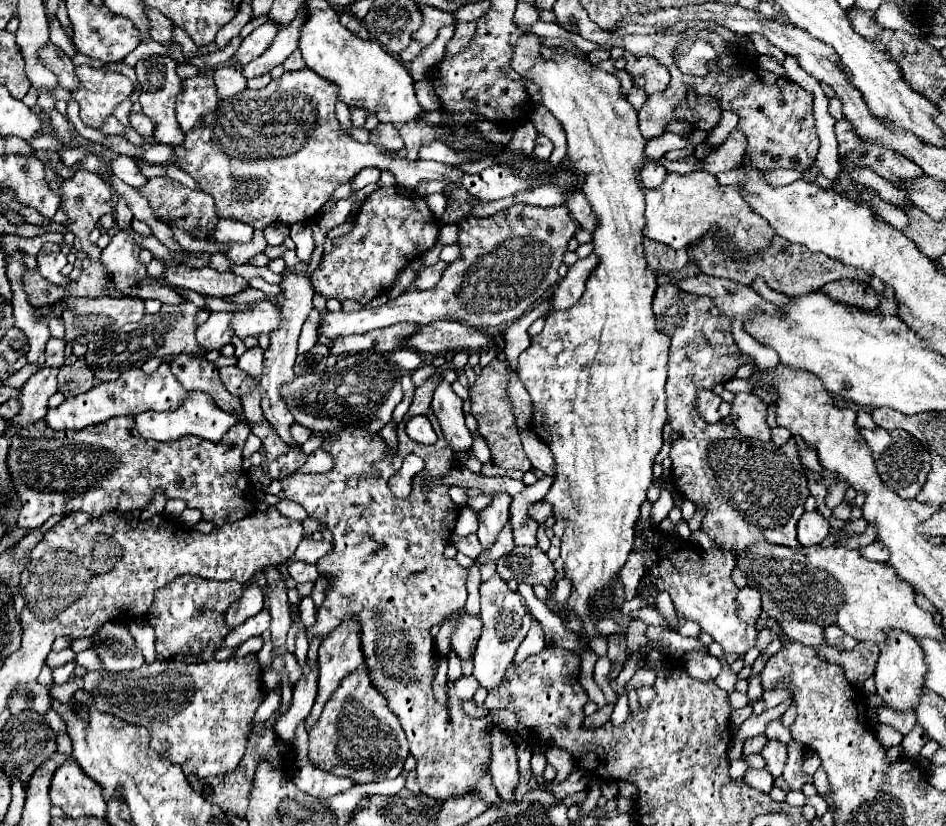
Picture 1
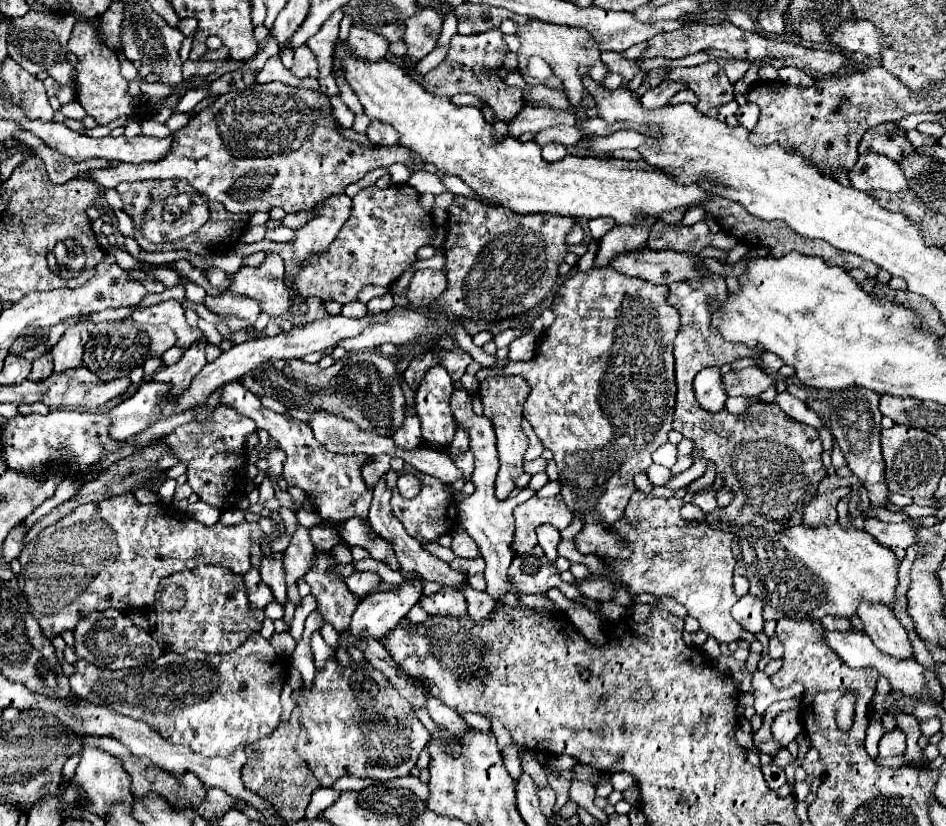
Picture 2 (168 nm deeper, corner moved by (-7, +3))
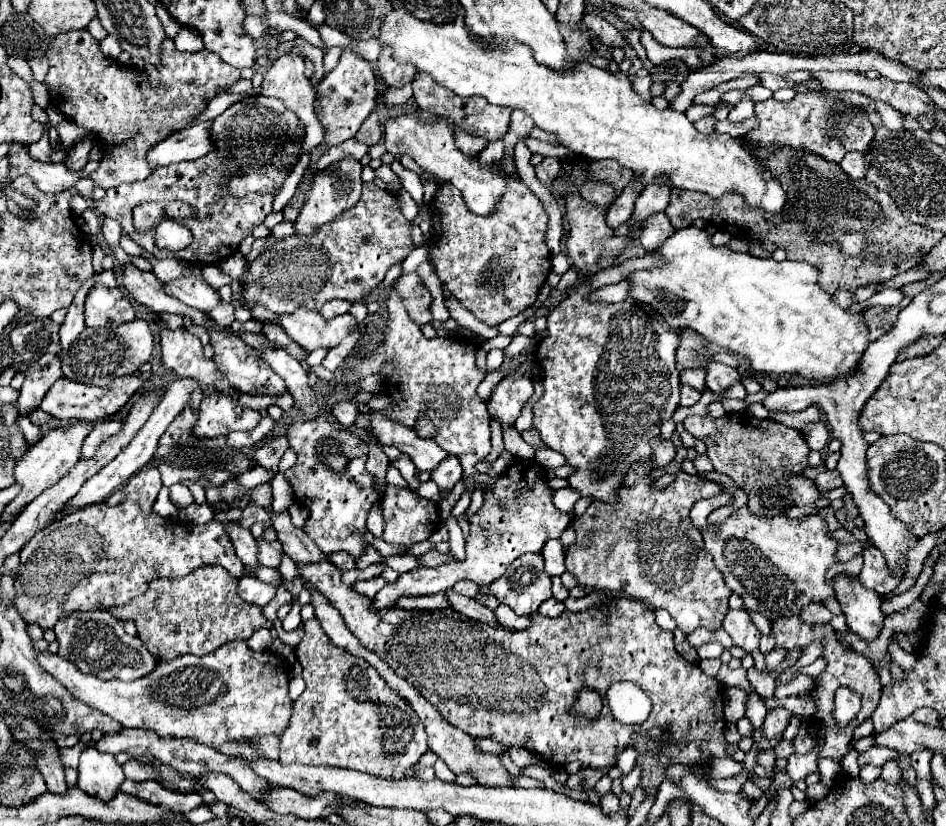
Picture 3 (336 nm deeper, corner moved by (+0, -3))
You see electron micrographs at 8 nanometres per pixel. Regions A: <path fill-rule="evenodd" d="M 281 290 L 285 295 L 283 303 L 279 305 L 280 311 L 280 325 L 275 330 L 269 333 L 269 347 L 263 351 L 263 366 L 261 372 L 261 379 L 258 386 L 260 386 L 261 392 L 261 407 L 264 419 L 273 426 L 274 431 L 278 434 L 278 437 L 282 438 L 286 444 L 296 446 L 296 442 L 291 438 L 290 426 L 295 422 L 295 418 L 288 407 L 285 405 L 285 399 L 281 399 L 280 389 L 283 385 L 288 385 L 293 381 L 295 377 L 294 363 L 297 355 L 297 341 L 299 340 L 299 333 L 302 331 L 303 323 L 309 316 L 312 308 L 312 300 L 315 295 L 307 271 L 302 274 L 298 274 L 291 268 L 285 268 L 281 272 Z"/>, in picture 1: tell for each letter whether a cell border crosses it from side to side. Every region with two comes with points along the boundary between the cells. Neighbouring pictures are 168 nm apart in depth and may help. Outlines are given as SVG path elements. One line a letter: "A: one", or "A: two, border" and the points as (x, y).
A: one

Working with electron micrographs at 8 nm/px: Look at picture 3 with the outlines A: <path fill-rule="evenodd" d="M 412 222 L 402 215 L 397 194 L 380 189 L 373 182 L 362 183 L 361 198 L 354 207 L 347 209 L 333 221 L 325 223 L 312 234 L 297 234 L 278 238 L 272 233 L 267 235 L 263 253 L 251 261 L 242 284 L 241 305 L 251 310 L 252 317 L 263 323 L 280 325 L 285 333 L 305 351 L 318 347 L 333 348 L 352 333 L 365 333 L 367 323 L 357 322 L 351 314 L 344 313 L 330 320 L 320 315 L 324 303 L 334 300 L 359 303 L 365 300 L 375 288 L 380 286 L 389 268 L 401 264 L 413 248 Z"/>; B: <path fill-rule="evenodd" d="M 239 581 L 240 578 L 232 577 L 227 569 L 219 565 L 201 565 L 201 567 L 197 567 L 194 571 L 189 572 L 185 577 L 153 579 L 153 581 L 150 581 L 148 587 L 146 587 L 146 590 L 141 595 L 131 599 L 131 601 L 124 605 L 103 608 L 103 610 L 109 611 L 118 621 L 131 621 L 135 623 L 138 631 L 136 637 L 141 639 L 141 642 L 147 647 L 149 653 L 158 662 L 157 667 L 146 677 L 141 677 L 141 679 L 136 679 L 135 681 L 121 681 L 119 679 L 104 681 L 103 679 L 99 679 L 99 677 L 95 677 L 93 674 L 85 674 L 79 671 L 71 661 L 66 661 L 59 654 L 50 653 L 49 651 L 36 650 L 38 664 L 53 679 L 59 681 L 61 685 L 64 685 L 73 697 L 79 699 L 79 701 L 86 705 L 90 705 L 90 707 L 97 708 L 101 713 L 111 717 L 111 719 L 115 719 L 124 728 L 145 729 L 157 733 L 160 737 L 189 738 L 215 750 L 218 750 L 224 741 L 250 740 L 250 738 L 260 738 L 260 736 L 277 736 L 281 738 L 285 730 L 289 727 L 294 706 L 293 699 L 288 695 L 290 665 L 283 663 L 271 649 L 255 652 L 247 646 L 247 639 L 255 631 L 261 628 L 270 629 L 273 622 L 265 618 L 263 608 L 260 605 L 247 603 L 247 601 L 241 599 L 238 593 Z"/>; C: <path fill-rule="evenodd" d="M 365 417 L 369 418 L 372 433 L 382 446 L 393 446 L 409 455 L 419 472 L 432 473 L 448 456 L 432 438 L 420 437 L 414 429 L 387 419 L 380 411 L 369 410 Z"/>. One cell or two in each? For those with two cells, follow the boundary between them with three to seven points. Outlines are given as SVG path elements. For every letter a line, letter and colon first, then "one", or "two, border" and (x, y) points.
A: two, border (249, 309), (263, 307), (280, 315), (294, 312), (300, 306), (304, 306), (319, 312)
B: two, border (245, 641), (232, 640), (207, 654), (187, 653), (176, 656), (171, 660), (158, 662)
C: one

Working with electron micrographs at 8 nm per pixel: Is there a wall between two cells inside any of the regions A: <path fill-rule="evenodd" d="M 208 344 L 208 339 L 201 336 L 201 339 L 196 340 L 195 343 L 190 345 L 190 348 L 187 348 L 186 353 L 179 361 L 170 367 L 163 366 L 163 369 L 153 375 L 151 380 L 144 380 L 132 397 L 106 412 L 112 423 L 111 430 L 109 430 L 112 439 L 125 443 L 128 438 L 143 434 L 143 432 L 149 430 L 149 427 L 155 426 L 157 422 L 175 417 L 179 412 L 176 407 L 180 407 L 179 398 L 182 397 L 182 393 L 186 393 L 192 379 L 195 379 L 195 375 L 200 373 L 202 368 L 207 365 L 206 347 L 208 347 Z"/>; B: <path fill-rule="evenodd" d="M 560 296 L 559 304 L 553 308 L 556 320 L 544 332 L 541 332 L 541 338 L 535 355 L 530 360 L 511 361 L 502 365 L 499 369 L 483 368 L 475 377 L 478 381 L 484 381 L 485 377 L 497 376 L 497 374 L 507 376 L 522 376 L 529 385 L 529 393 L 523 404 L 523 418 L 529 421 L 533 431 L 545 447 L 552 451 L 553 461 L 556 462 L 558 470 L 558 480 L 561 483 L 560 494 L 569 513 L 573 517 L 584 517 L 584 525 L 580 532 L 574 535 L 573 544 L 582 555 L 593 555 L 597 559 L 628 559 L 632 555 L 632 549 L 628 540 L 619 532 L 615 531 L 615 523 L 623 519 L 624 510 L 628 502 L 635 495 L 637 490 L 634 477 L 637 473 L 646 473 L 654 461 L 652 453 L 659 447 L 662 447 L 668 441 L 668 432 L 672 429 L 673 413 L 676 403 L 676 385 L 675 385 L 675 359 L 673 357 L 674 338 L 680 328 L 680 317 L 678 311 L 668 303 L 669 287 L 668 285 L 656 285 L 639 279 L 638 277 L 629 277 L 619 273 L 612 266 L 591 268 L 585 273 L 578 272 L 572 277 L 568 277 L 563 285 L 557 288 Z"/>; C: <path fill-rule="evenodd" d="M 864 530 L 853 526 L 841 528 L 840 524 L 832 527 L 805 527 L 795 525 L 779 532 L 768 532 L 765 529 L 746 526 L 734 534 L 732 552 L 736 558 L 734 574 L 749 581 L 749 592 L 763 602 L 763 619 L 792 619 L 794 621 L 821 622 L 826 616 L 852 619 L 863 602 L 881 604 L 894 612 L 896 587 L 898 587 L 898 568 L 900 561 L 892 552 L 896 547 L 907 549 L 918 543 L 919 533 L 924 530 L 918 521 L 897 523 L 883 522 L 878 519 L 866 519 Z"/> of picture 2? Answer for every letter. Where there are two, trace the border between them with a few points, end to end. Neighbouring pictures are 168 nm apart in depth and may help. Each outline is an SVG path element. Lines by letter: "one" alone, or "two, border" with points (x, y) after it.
A: two, border (151, 380), (168, 382), (176, 392), (181, 393)
B: one
C: two, border (862, 530), (866, 530), (878, 542), (891, 550)

